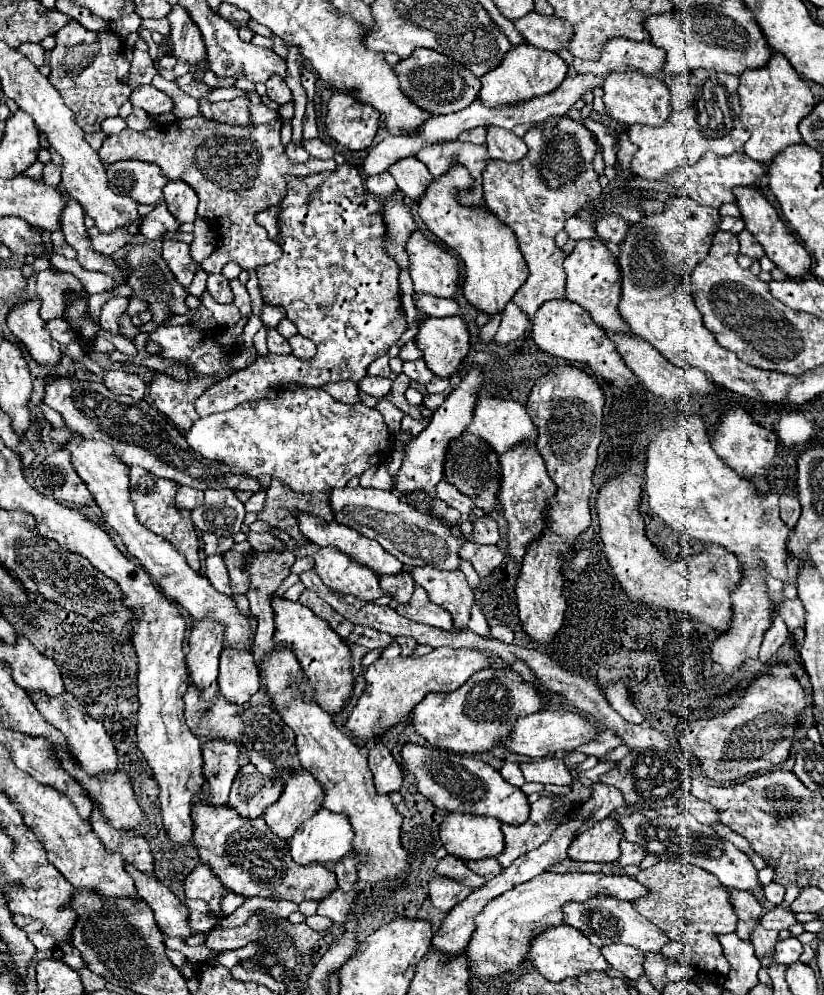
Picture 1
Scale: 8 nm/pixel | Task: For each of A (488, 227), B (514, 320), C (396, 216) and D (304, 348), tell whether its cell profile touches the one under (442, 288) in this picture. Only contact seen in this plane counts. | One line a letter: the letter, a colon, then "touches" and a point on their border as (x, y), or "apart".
A: touches (459, 264)
B: apart
C: touches (405, 249)
D: apart

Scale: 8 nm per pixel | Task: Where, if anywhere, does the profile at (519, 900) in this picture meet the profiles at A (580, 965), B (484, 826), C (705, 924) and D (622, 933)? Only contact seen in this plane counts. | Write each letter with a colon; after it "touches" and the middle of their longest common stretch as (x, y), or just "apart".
A: touches (537, 934)
B: apart
C: touches (643, 886)
D: touches (588, 898)

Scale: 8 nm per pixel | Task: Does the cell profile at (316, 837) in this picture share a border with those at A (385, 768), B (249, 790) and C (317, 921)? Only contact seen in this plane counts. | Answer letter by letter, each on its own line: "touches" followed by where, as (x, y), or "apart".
A: apart
B: apart
C: apart

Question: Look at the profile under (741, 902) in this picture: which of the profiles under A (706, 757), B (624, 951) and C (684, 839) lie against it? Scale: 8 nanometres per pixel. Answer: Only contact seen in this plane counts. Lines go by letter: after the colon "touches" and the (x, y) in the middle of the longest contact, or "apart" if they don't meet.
A: apart
B: apart
C: touches (740, 889)

